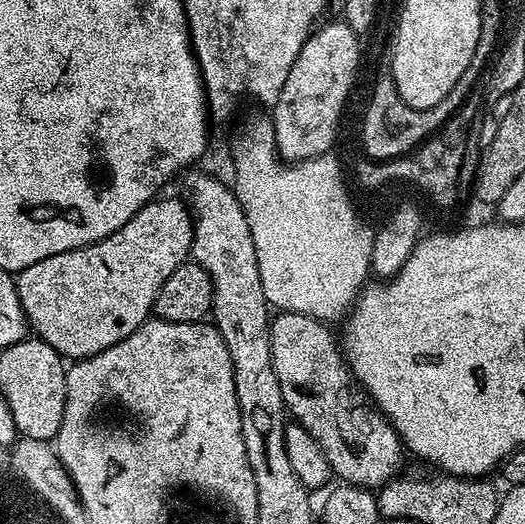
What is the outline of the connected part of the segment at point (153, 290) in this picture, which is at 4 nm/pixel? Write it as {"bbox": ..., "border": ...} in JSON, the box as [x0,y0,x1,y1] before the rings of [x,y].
{"bbox":[16,197,193,362],"border":[[[164,197],[147,202],[131,220],[123,223],[123,227],[119,227],[119,231],[107,235],[102,241],[96,241],[87,247],[79,247],[75,251],[63,251],[59,255],[51,255],[47,259],[39,259],[39,263],[31,263],[31,267],[20,270],[16,274],[17,294],[19,303],[25,312],[28,328],[42,341],[55,347],[55,351],[60,353],[62,358],[68,359],[70,362],[82,361],[84,357],[99,355],[99,351],[107,351],[107,347],[115,347],[115,343],[127,339],[127,335],[134,333],[144,321],[150,320],[153,305],[157,302],[159,291],[163,287],[163,283],[167,283],[171,271],[175,271],[190,260],[193,248],[193,215],[189,212],[189,206],[184,200],[176,201],[173,197]]]}

